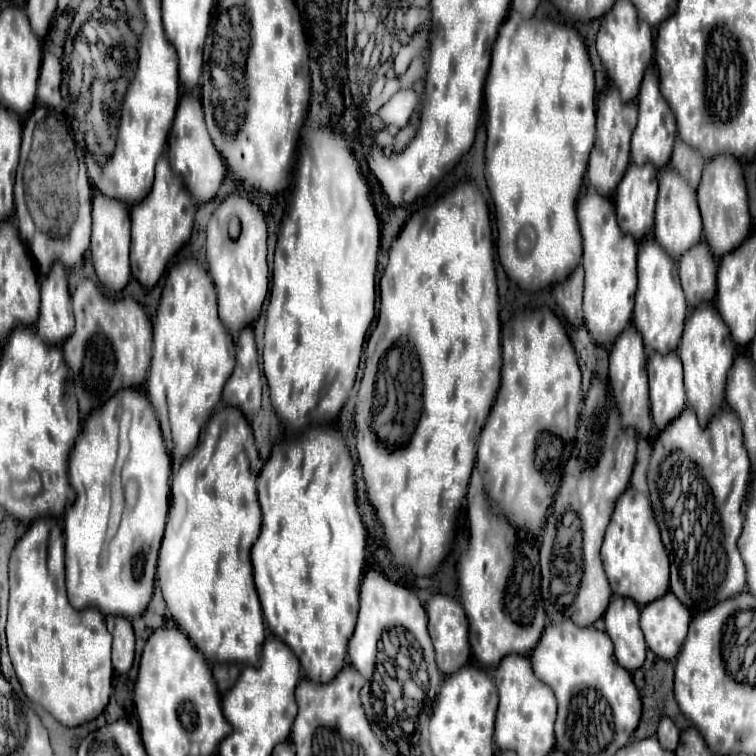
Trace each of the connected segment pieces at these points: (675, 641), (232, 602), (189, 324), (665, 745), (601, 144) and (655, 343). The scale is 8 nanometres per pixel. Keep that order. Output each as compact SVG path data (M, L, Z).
M667 592L661 600L641 608L639 626L647 646L659 658L673 660L685 642L690 622L689 610L673 596L673 592Z
M221 408L209 420L193 456L183 460L171 480L171 506L157 558L157 578L171 622L187 634L209 664L237 662L257 666L265 640L265 622L251 566L251 548L261 530L261 508L255 488L261 466L247 420L237 408Z
M193 258L175 264L161 294L161 302L152 318L153 356L145 394L157 412L165 446L173 460L187 458L199 442L201 430L207 424L215 404L221 400L221 390L235 368L235 344L217 316L217 292L207 270Z
M669 718L661 720L659 730L657 730L657 740L659 740L659 744L661 744L663 750L675 752L677 742L679 742L679 730L675 728L675 724Z
M609 88L599 98L597 104L597 136L595 136L595 148L591 150L591 160L587 168L587 180L601 196L607 198L613 196L617 184L621 182L621 176L629 166L629 140L635 124L637 124L637 104L635 102L623 104L617 88Z
M653 236L643 240L639 246L637 256L637 292L635 292L635 310L633 310L633 324L641 332L645 340L647 352L667 354L673 352L681 340L683 322L687 314L685 296L681 292L681 284L677 280L677 262L671 256L665 256Z

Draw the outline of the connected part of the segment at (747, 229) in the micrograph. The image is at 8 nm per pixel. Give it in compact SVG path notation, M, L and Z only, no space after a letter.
M721 156L721 160L713 160L713 164L705 164L697 196L703 216L703 236L711 254L721 258L723 254L733 252L733 248L739 248L741 242L751 234L751 214L741 164L737 164L737 160L725 160L725 156Z

